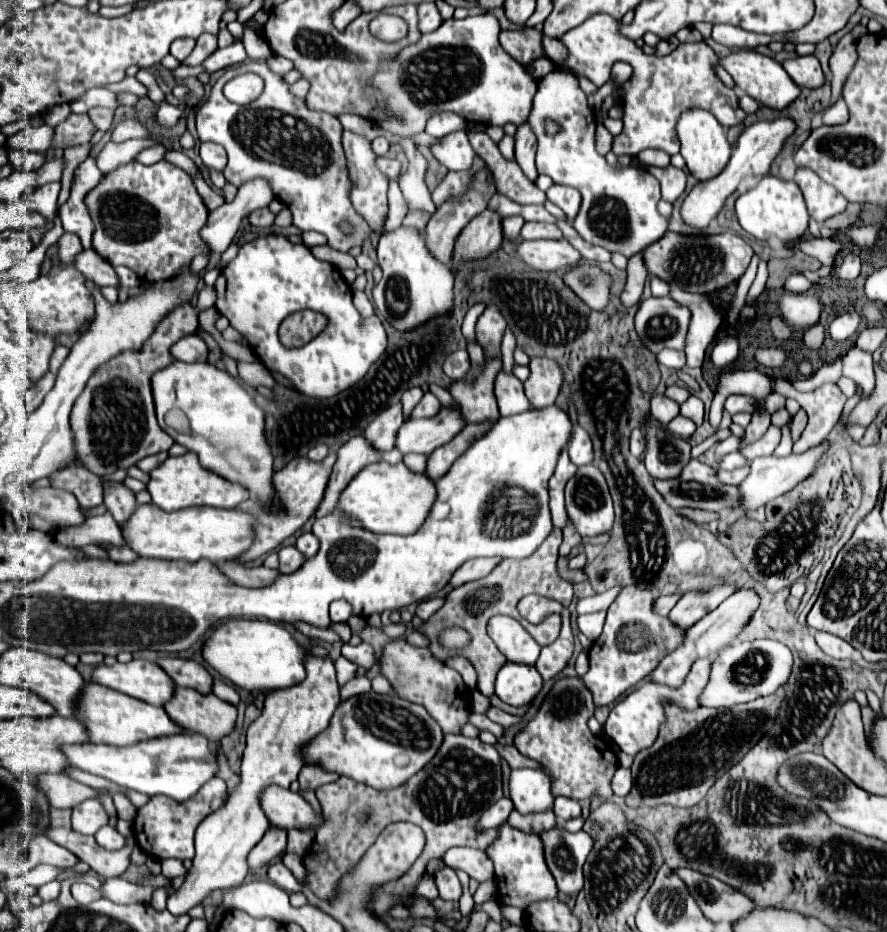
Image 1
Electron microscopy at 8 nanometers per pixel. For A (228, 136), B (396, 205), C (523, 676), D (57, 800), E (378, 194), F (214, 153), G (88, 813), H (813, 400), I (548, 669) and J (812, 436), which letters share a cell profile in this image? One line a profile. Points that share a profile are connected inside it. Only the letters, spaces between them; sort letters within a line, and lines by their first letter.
A
B
C
D
E
F
G
H J
I

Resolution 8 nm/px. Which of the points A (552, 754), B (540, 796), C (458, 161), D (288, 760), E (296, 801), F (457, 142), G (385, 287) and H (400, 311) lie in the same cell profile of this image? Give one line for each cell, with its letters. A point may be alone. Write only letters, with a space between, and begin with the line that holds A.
A
B
C F
D
E
G H

